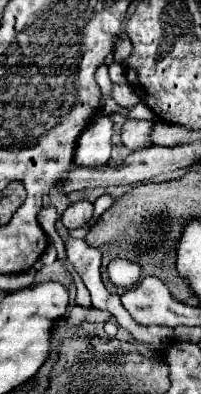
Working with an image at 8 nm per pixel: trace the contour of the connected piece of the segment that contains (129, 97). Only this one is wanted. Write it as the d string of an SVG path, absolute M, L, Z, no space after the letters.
M113 84L111 94L118 105L124 105L128 109L141 102L140 97L134 93L134 89L130 85Z

